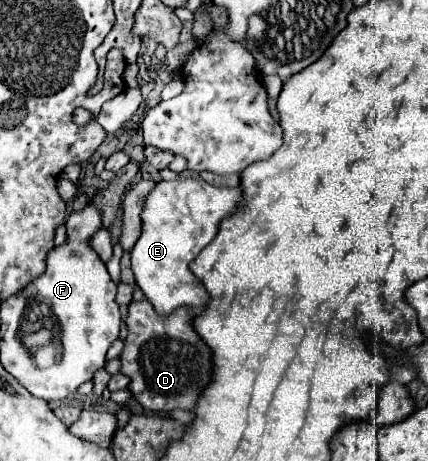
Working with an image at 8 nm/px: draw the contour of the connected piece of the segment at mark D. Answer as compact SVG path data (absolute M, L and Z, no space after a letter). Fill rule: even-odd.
M147 300L129 304L129 316L127 316L129 336L125 338L125 348L121 352L121 374L131 378L129 390L133 392L133 398L141 402L147 410L163 412L163 414L177 408L193 410L205 388L211 384L213 352L193 328L193 318L195 318L193 308L181 307L177 312L173 312L173 316L157 316L153 304L149 304Z

